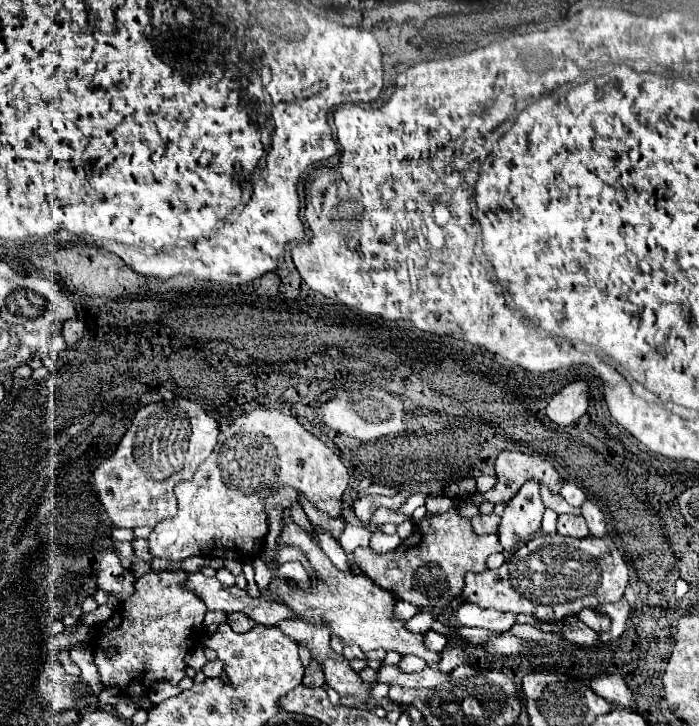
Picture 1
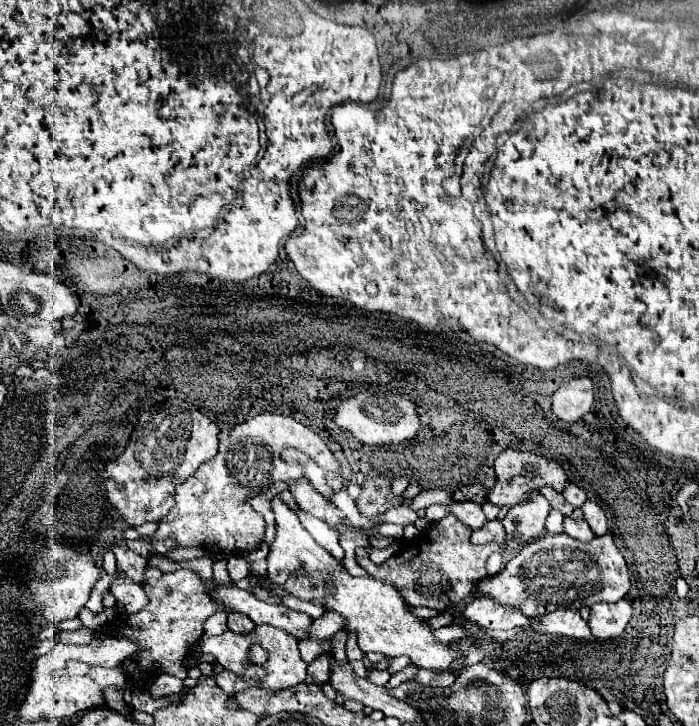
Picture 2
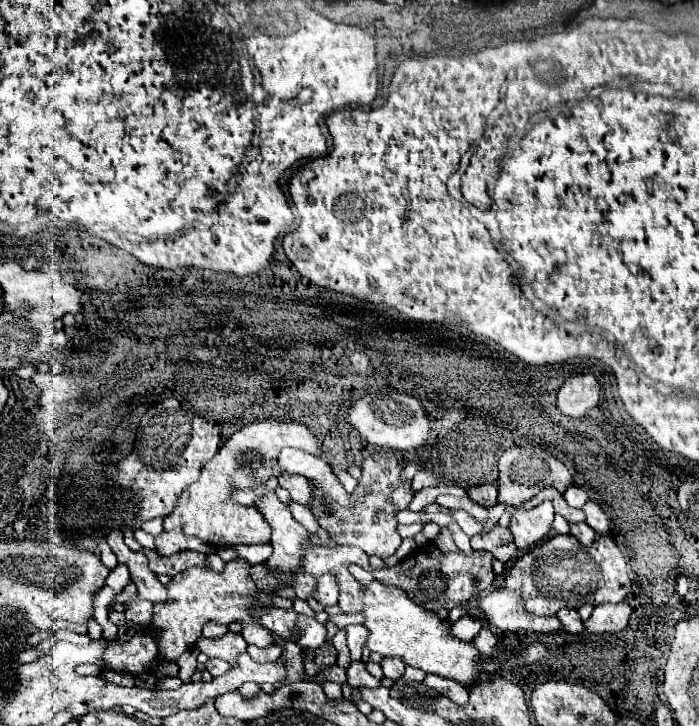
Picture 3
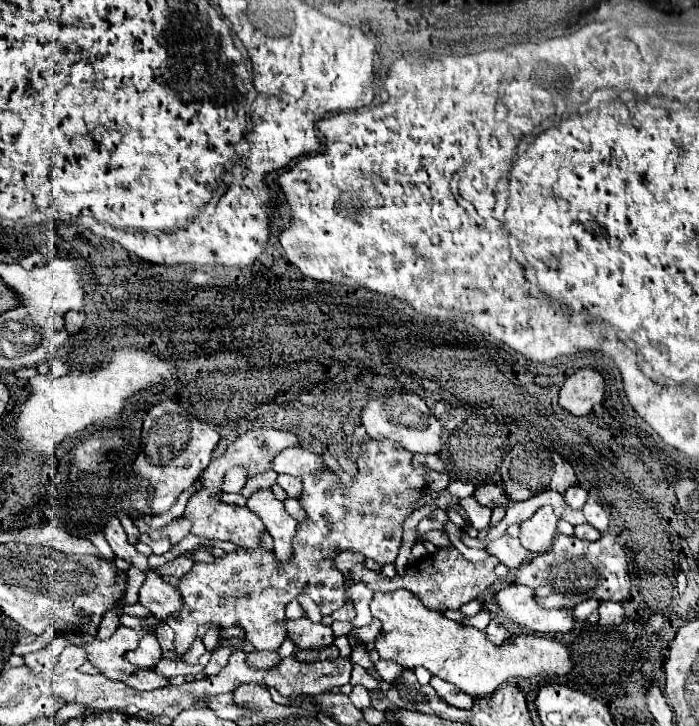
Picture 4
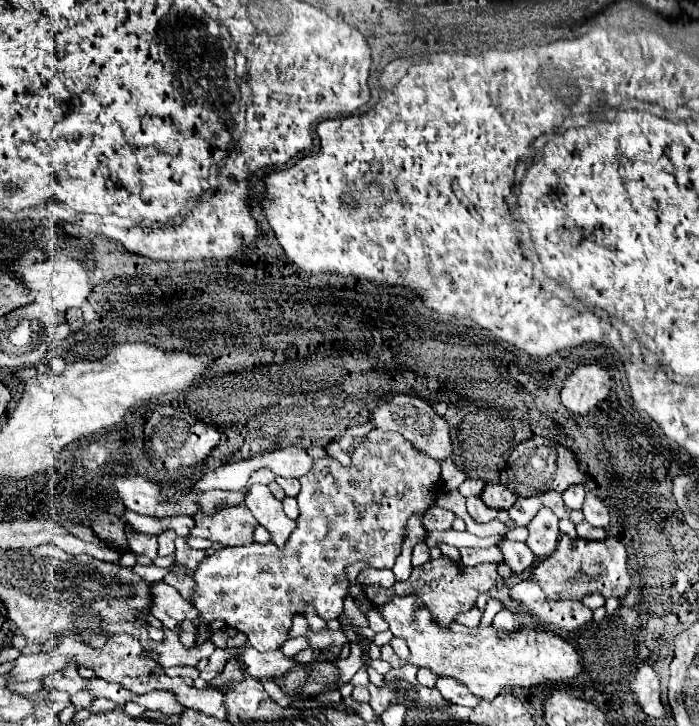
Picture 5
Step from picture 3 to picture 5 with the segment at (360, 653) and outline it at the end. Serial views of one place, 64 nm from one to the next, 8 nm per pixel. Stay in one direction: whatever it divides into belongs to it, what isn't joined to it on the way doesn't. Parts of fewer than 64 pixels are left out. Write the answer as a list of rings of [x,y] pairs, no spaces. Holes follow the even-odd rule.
[[[374,608],[370,610],[368,620],[370,620],[370,628],[372,628],[374,632],[384,632],[384,630],[388,630],[388,624],[384,622],[384,618],[382,618]]]

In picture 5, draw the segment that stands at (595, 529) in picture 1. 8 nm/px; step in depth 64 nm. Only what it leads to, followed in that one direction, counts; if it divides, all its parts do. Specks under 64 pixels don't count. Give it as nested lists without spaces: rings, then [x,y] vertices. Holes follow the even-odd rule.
[[[592,492],[586,494],[582,512],[584,512],[588,524],[592,524],[592,526],[596,526],[596,528],[608,528],[608,524],[610,524],[608,508],[606,508],[606,506],[600,502],[600,498],[594,496]]]

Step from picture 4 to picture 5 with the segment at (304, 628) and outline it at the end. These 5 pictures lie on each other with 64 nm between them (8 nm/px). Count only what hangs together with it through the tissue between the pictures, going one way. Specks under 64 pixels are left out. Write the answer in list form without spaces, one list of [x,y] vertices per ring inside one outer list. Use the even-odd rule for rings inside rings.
[[[308,628],[306,638],[308,638],[310,646],[318,648],[318,650],[324,650],[328,646],[342,646],[342,644],[348,642],[348,638],[344,636],[344,632],[340,632],[340,630],[328,630],[328,628],[324,628],[320,632],[314,632],[312,628]]]

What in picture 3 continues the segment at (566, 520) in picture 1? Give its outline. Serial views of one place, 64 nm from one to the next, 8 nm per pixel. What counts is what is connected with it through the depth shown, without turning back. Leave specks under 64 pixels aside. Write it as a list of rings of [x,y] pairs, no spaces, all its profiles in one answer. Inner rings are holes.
[[[580,522],[580,524],[570,524],[570,534],[580,542],[580,544],[592,544],[596,532],[586,524],[586,522]]]

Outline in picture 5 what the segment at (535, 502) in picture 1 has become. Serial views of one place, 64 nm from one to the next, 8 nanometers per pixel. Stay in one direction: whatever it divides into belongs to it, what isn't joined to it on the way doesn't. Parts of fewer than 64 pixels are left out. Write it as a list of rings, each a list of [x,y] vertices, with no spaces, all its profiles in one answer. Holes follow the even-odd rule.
[[[542,508],[526,528],[528,528],[526,546],[534,552],[536,558],[544,558],[556,548],[560,530],[558,530],[558,518],[550,508]]]

